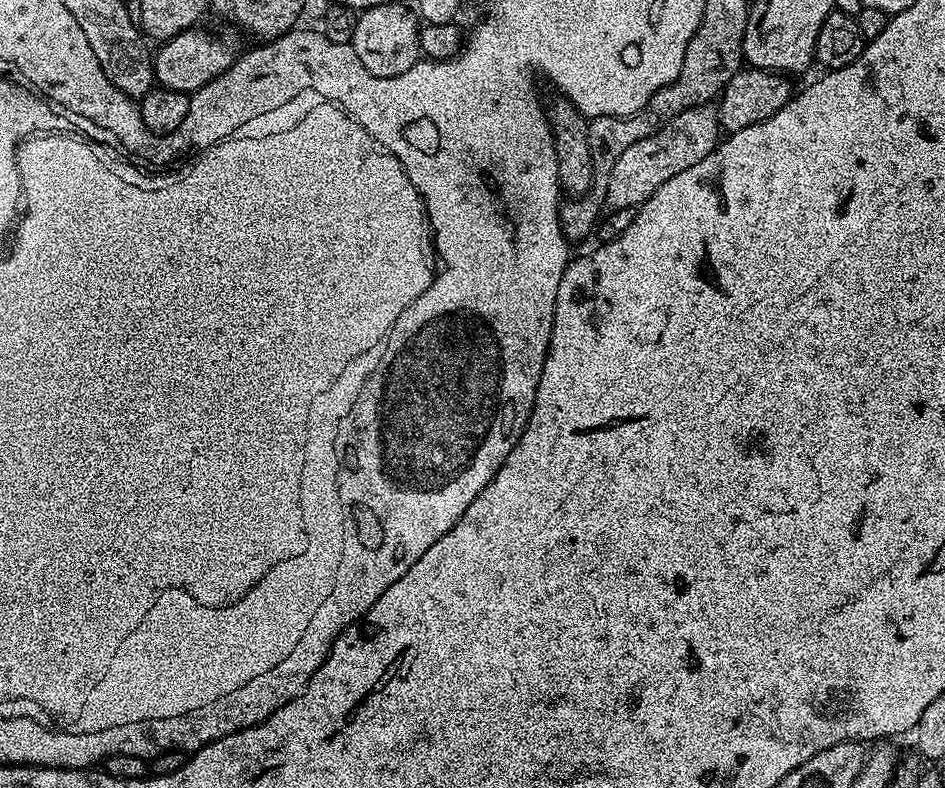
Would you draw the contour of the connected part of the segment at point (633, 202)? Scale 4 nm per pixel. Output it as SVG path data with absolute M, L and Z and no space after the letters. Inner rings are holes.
M715 103L682 110L682 114L670 118L670 122L666 122L654 134L642 136L638 142L620 151L608 175L608 189L603 203L612 210L639 208L648 201L650 194L654 194L654 190L658 190L658 186L662 186L662 182L670 182L670 178L674 174L682 174L686 166L702 162L702 158L713 152L721 139L720 114Z

